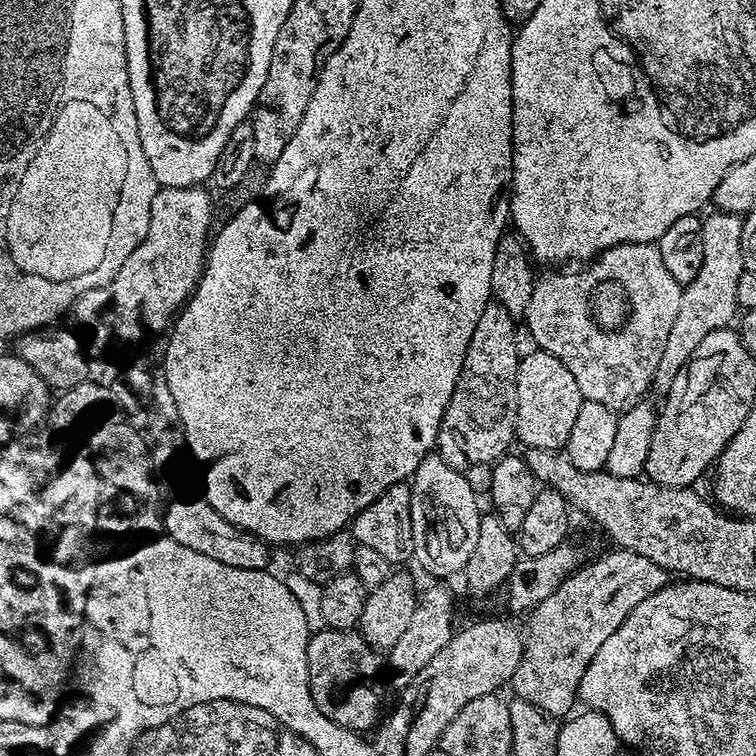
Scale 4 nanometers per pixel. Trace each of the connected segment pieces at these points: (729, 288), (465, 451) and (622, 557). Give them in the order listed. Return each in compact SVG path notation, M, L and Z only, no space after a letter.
M716 210L713 213L709 220L705 219L702 223L702 266L694 282L683 285L678 318L674 318L674 326L670 326L666 350L662 350L656 377L652 379L652 388L660 394L668 393L676 375L688 365L694 350L698 350L698 342L702 342L702 338L714 330L729 327L738 316L738 278L746 270L740 249L742 220L739 215L730 212Z
M489 302L486 310L482 310L482 318L478 318L478 326L474 326L460 377L446 406L436 439L440 457L450 466L464 470L467 464L487 465L493 459L492 452L507 453L512 440L514 444L516 375L522 355L521 349L516 349L516 324L517 321L501 304Z
M625 548L611 551L598 557L593 564L585 563L577 568L566 577L562 586L558 586L558 590L554 590L554 594L550 594L550 598L546 598L546 602L533 608L527 617L524 654L511 678L510 688L516 691L519 699L549 718L564 718L573 711L571 708L578 704L582 674L586 674L586 666L590 666L594 654L598 654L598 646L602 646L602 642L606 642L606 638L610 638L610 634L614 634L618 626L626 622L630 610L634 610L638 602L646 602L650 594L662 590L669 583L669 573L662 566L650 562L650 558L642 558L642 554L634 554Z

